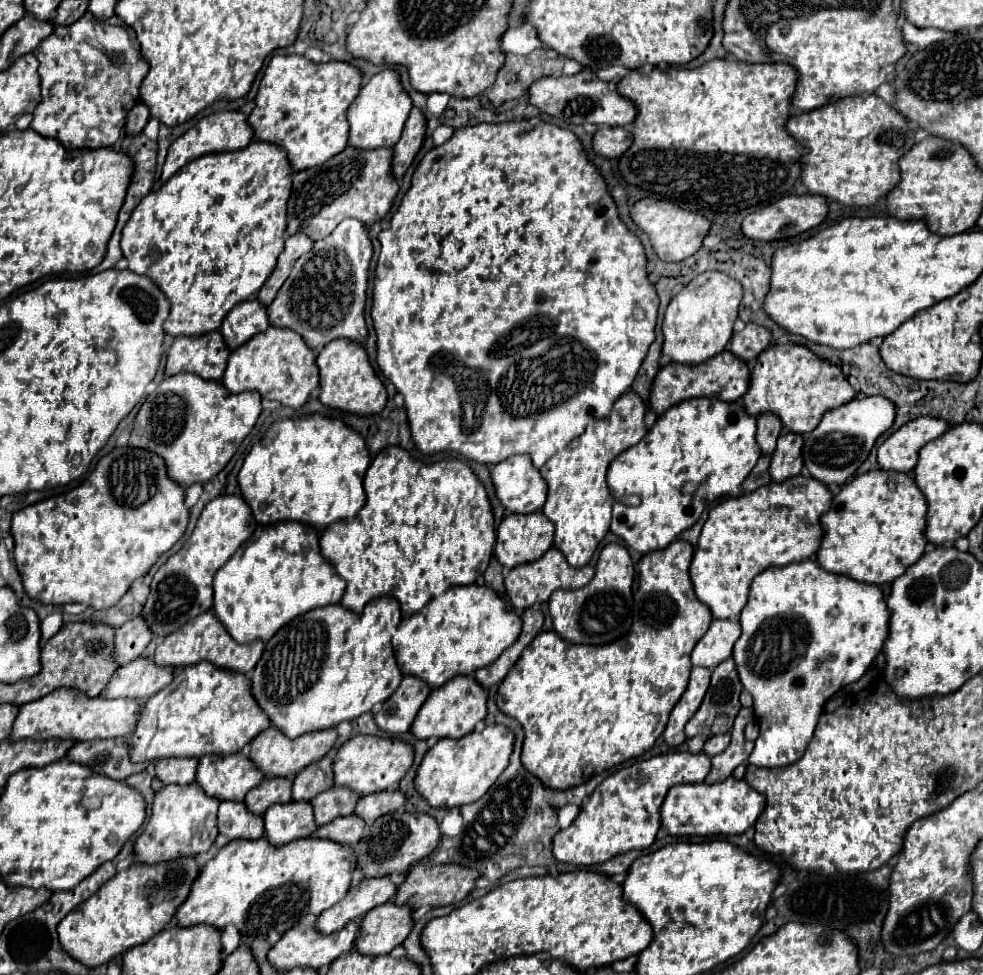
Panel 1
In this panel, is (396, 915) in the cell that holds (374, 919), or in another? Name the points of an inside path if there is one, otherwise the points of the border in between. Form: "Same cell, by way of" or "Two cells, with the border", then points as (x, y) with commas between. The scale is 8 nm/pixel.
Same cell, by way of (378, 910)

